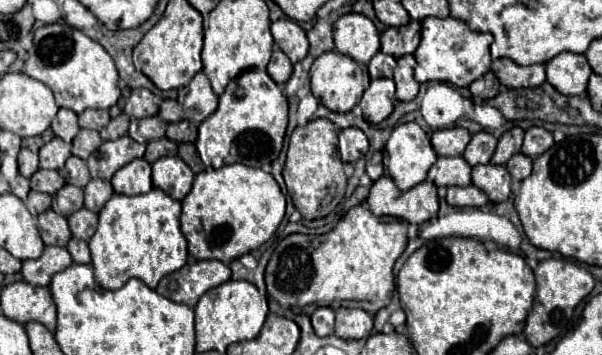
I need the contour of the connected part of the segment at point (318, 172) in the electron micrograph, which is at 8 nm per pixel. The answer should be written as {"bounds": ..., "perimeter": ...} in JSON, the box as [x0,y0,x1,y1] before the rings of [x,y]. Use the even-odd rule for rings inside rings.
{"bounds":[282,118,348,220],"perimeter":[[[317,118],[305,126],[297,126],[289,138],[282,174],[291,200],[305,220],[327,216],[343,200],[348,177],[345,176],[343,162],[337,158],[337,144],[337,126],[327,118]]]}

